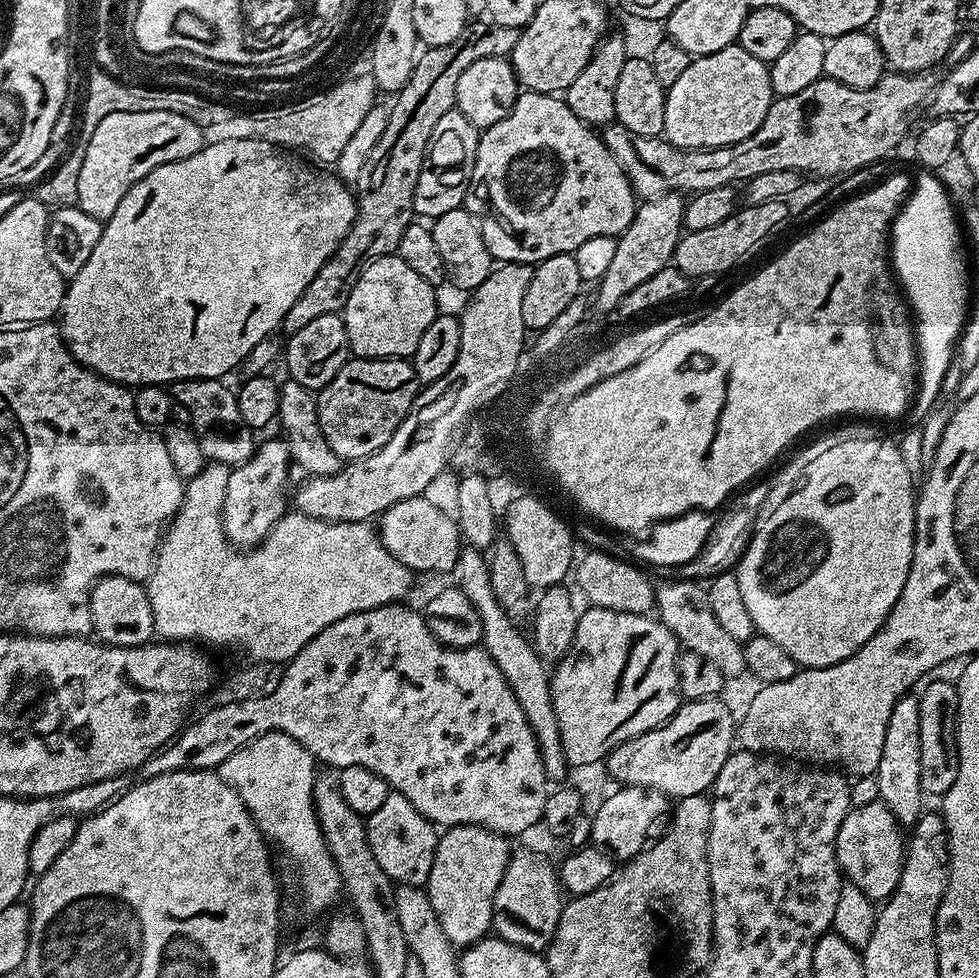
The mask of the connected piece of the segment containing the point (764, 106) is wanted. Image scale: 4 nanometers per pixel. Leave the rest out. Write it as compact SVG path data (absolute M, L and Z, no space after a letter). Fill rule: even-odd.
M739 43L714 54L695 57L678 82L666 89L663 139L669 140L675 148L717 148L750 138L750 134L762 126L762 118L766 118L766 110L770 110L774 99L768 70L769 65L765 61L754 58L754 54L746 54Z

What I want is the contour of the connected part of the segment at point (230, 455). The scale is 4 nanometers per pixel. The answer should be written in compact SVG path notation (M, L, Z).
M223 379L214 380L175 380L170 386L175 403L186 406L192 419L191 431L200 435L200 452L205 461L213 464L235 466L246 462L258 447L253 429L246 428L242 413L238 411L235 391L224 385Z

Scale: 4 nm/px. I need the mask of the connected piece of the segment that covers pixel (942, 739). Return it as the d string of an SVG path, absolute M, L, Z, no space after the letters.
M929 679L923 685L924 692L919 693L920 697L920 719L922 733L922 790L925 797L943 798L950 790L950 786L954 786L954 778L958 778L958 742L956 741L956 715L958 714L958 694L956 693L955 683L948 680L932 680Z

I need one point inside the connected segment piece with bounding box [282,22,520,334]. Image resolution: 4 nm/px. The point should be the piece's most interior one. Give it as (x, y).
(384, 191)

